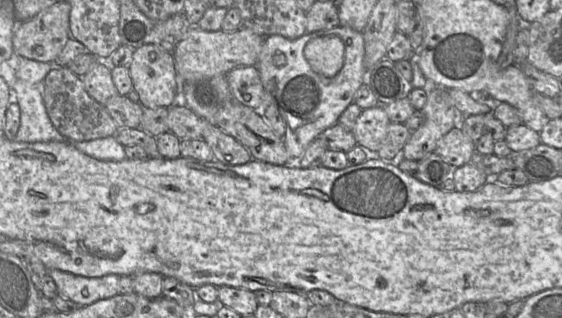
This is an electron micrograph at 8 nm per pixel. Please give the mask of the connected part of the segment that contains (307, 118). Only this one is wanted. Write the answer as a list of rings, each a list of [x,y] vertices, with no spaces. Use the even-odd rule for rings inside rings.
[[[342,25],[306,33],[295,39],[288,39],[281,35],[265,38],[259,59],[254,66],[260,74],[264,89],[275,99],[285,120],[286,131],[283,140],[293,163],[324,130],[338,123],[343,111],[354,103],[354,95],[364,84],[364,76],[367,72],[363,63],[364,56],[365,43],[362,32]],[[319,36],[338,36],[345,45],[344,65],[335,76],[330,78],[316,73],[304,57],[305,45]],[[277,52],[282,52],[286,58],[282,66],[275,65],[273,61]]]

